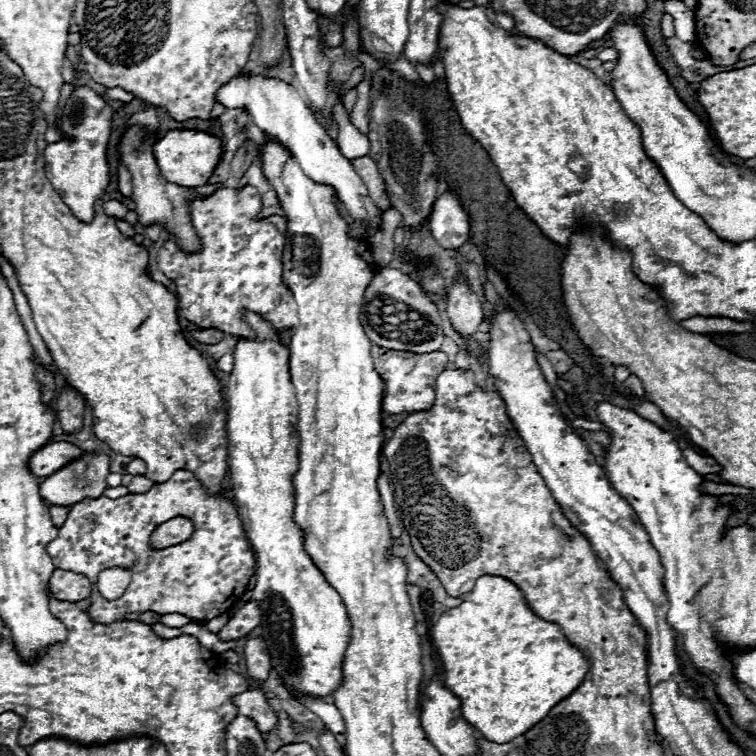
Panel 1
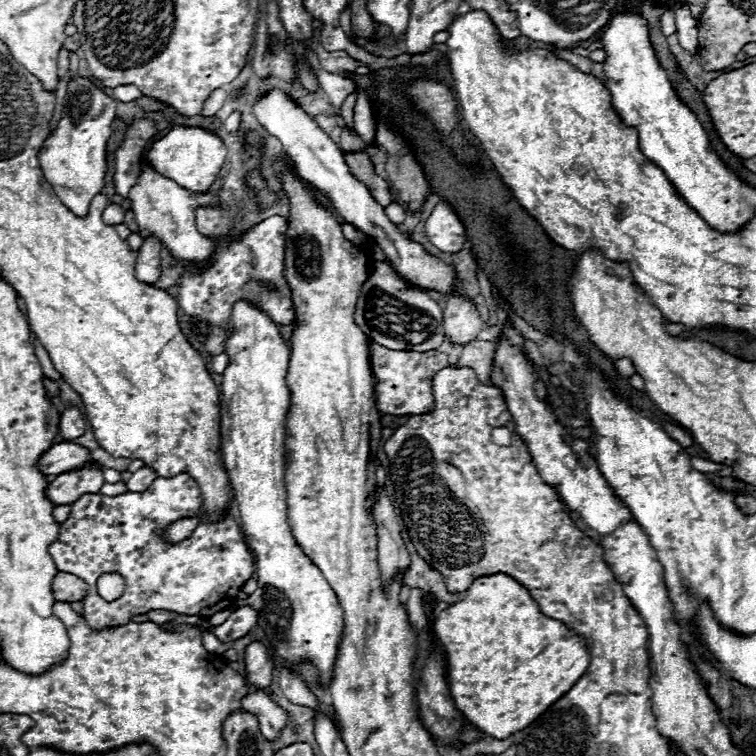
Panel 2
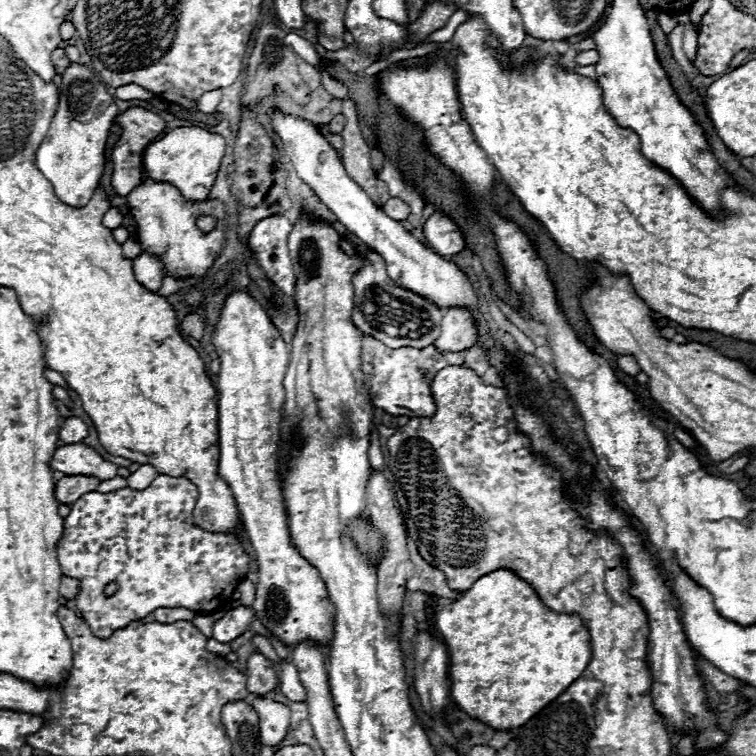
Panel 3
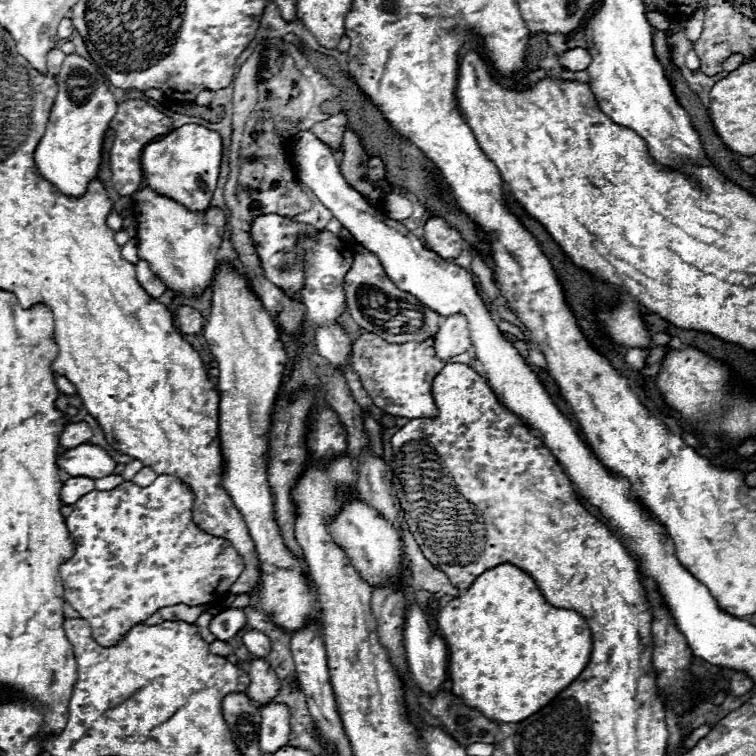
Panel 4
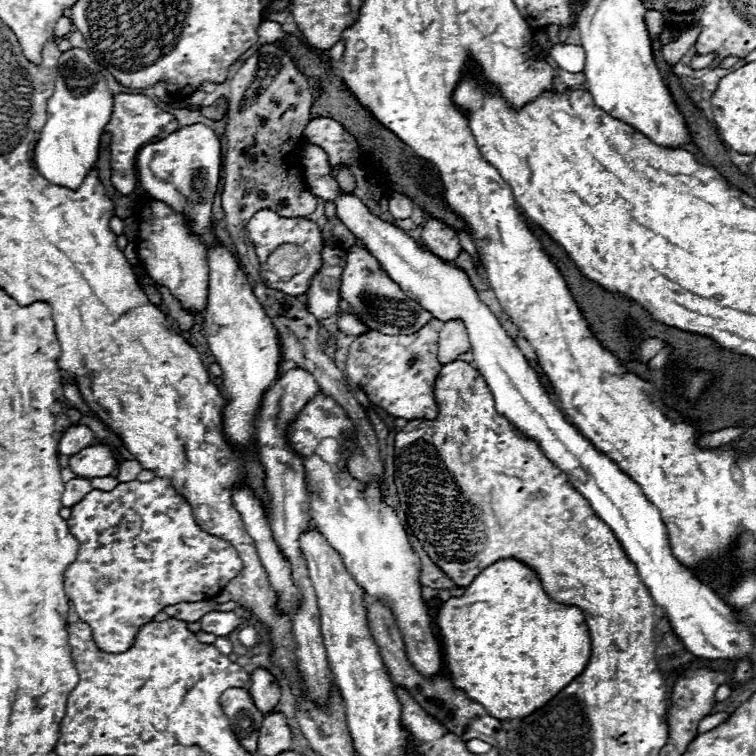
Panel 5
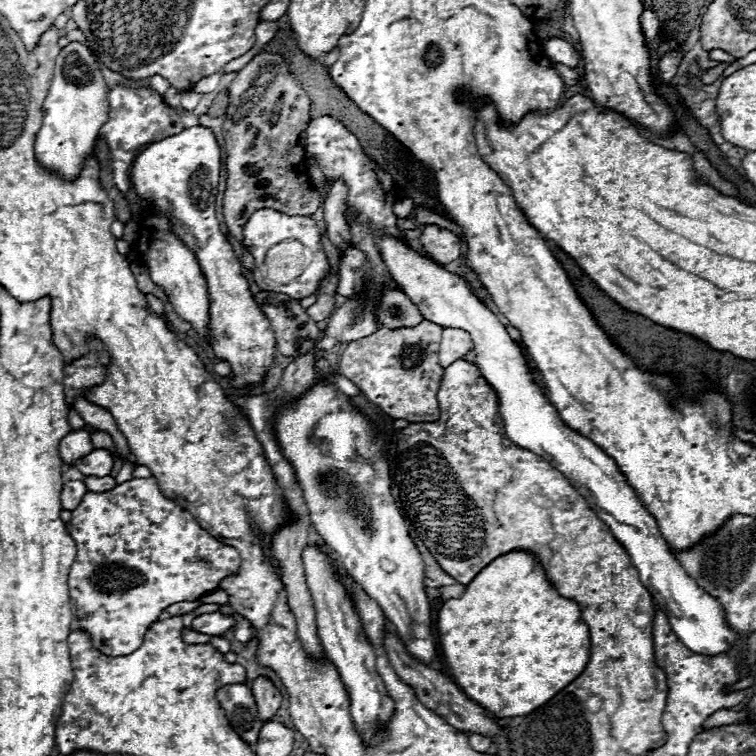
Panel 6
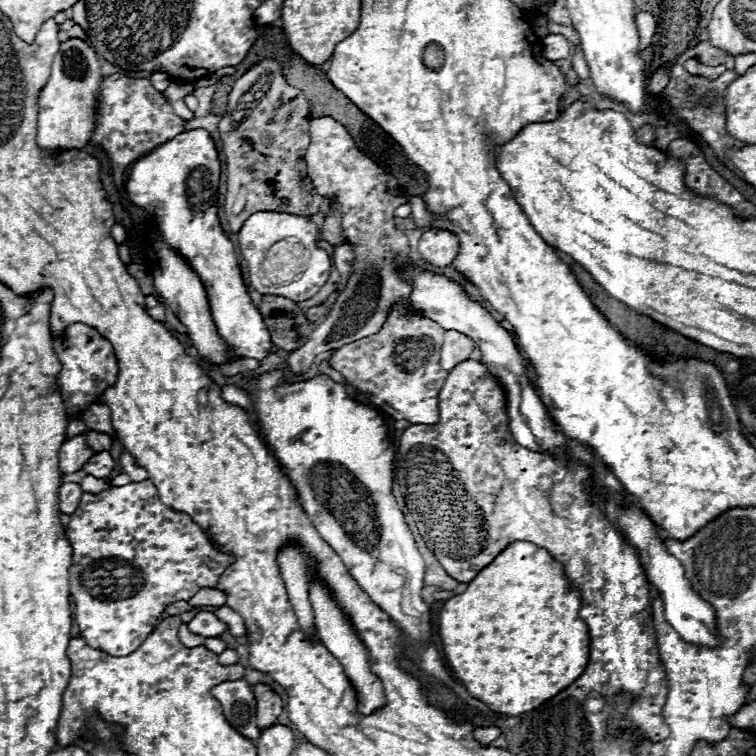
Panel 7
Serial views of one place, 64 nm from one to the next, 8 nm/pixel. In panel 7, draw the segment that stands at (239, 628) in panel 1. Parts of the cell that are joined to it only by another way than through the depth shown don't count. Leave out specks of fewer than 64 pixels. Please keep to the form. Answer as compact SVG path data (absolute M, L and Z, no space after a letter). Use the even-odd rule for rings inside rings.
M200 612L196 614L190 622L188 622L190 632L206 636L206 638L216 638L220 636L228 626L224 622L220 622L220 618L216 618L212 612Z

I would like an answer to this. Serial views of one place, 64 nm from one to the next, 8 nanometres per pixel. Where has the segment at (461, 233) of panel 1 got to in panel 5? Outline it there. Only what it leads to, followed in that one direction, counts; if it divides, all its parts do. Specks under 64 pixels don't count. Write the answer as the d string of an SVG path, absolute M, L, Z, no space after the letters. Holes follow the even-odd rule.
M430 218L422 228L422 244L444 262L452 262L462 252L458 234L450 226L434 218Z

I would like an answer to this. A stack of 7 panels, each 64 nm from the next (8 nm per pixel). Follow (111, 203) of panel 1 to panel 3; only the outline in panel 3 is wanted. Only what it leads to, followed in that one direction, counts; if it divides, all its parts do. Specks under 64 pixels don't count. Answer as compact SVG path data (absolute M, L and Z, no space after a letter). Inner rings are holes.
M110 208L108 210L108 214L104 214L104 226L108 226L108 228L118 228L118 226L122 226L122 212L118 210L118 208Z

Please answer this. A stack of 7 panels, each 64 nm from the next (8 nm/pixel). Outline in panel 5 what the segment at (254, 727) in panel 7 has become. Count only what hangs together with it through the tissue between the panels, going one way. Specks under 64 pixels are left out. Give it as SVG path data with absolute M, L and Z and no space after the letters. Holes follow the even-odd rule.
M230 688L220 696L222 710L234 730L242 748L250 754L258 750L258 730L262 726L262 712L254 706L246 688Z

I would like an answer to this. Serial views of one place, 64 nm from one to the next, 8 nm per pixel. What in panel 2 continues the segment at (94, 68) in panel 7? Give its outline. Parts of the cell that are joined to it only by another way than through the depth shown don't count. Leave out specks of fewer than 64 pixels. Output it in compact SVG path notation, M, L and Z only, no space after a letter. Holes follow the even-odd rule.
M76 78L68 84L64 98L62 120L52 136L46 138L40 150L40 166L46 180L56 190L56 196L76 214L86 216L90 202L104 190L106 178L106 142L112 134L112 120L116 116L116 102L106 96L94 82Z

